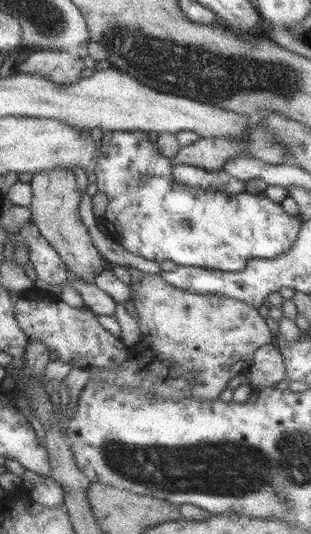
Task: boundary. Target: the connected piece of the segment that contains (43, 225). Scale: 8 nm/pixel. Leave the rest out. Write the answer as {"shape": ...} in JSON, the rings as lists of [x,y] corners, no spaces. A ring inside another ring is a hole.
{"shape":[[[65,167],[50,168],[46,171],[33,173],[28,183],[32,190],[29,220],[34,223],[47,244],[63,260],[68,278],[81,280],[87,284],[95,282],[95,276],[99,276],[101,272],[110,268],[110,265],[97,252],[87,229],[79,219],[79,213],[77,213],[79,190],[73,171]]]}

